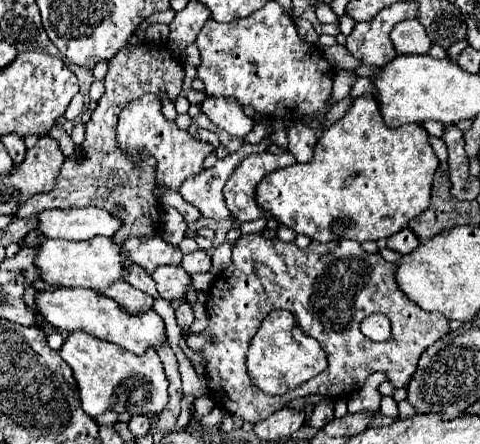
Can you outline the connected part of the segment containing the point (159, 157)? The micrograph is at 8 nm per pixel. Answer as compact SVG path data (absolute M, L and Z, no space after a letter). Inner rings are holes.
M153 93L139 97L121 111L117 125L117 143L125 153L131 155L137 167L141 167L145 157L153 157L157 161L155 187L175 189L175 191L179 191L185 179L201 173L203 161L215 151L215 147L209 141L201 141L193 137L187 129L179 129L175 121L169 121L161 113L161 99Z

